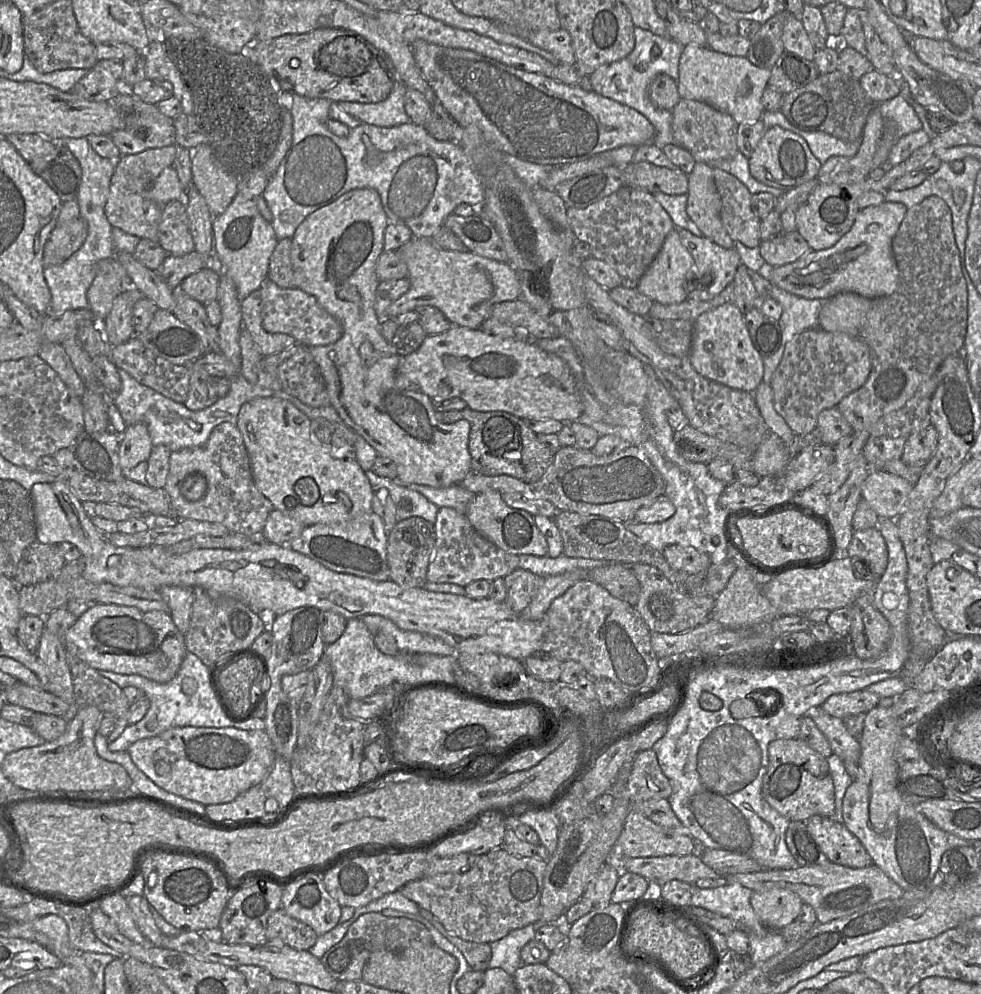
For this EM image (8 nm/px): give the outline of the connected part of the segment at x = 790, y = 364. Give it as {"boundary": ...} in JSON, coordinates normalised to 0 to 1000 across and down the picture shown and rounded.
{"boundary":[[[835,329],[824,331],[800,348],[785,386],[789,410],[811,439],[831,439],[835,416],[878,390],[887,373],[884,345],[861,335],[846,335]]]}

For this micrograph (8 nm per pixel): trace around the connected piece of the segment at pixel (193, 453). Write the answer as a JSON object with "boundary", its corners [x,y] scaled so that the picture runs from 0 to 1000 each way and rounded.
{"boundary":[[[233,425],[221,428],[207,449],[174,455],[167,492],[173,499],[177,521],[224,526],[239,537],[265,539],[274,517],[279,513],[275,503],[261,490],[248,441],[241,428]]]}

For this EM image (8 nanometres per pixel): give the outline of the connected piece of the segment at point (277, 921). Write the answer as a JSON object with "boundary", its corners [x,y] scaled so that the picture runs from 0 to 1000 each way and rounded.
{"boundary":[[[283,914],[273,924],[272,945],[284,946],[302,956],[316,957],[323,947],[323,940],[314,931]]]}

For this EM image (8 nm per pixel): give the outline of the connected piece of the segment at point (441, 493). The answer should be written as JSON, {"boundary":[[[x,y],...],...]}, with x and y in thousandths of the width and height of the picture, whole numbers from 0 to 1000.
{"boundary":[[[409,487],[407,489],[428,496],[446,511],[461,511],[471,518],[474,518],[476,509],[485,498],[483,495],[473,492],[469,487],[458,491],[440,491],[425,487]]]}

